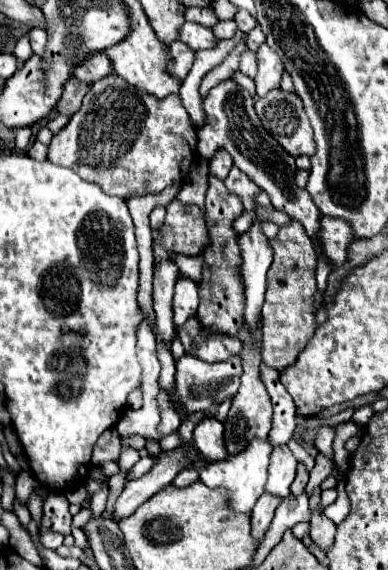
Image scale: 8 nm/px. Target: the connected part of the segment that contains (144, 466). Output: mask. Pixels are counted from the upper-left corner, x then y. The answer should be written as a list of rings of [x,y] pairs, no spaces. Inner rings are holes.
[[[142,457],[130,471],[128,471],[128,475],[126,475],[126,481],[130,481],[130,479],[136,479],[136,477],[142,477],[146,471],[150,471],[152,469],[152,465],[156,463],[156,459],[152,459],[152,457]]]

